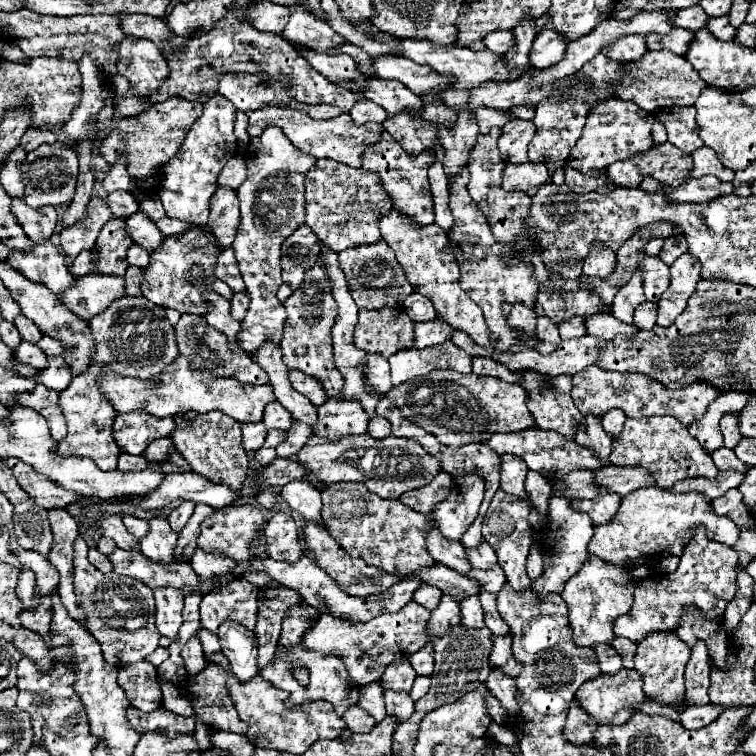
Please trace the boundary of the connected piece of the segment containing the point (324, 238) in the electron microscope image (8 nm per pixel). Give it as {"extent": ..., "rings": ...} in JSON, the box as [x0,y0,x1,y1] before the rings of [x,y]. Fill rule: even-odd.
{"extent":[304,160,392,252],"rings":[[[316,160],[316,164],[306,172],[304,180],[306,198],[306,226],[314,230],[324,246],[334,252],[346,248],[356,248],[362,244],[380,242],[378,220],[392,210],[392,198],[384,190],[380,176],[370,170],[350,168],[334,160]]]}

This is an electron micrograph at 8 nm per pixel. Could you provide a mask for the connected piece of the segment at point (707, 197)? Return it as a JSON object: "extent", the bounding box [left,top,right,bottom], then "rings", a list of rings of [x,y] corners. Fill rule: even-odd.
{"extent":[660,176,750,204],"rings":[[[704,176],[704,178],[690,178],[690,182],[682,184],[682,188],[660,188],[666,192],[670,200],[676,202],[694,202],[694,204],[706,204],[712,202],[718,196],[724,194],[740,194],[740,196],[750,196],[750,184],[744,184],[740,188],[734,188],[732,182],[720,182],[714,176]]]}

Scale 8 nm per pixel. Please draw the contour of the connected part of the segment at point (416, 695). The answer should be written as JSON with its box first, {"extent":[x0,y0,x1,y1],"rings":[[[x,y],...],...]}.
{"extent":[410,676,430,702],"rings":[[[418,676],[416,682],[414,682],[414,688],[412,688],[412,692],[410,692],[410,698],[412,698],[414,702],[420,700],[420,698],[428,692],[428,688],[430,688],[430,678],[428,678],[428,676]]]}

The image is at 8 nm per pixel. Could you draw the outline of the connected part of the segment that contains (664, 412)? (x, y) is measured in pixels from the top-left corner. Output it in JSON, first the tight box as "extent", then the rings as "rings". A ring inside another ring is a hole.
{"extent":[572,366,718,426],"rings":[[[588,366],[584,372],[574,376],[572,398],[576,408],[588,416],[604,416],[612,408],[620,408],[628,418],[642,418],[642,416],[674,416],[684,426],[694,424],[698,418],[704,416],[708,404],[718,396],[716,388],[710,384],[692,384],[690,388],[682,388],[682,396],[666,390],[662,384],[656,384],[648,376],[642,374],[618,374],[610,370],[602,370],[600,366]]]}

